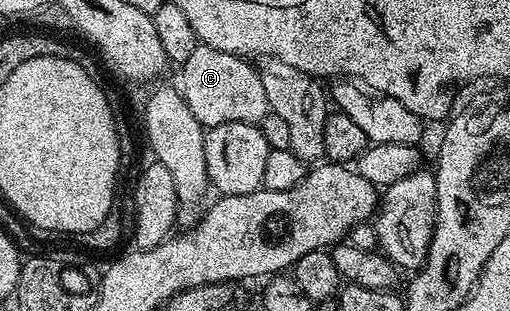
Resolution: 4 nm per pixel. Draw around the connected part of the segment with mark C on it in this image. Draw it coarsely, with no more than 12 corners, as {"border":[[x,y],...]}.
{"border":[[197,43],[176,93],[205,129],[259,125],[262,75],[242,56]]}

